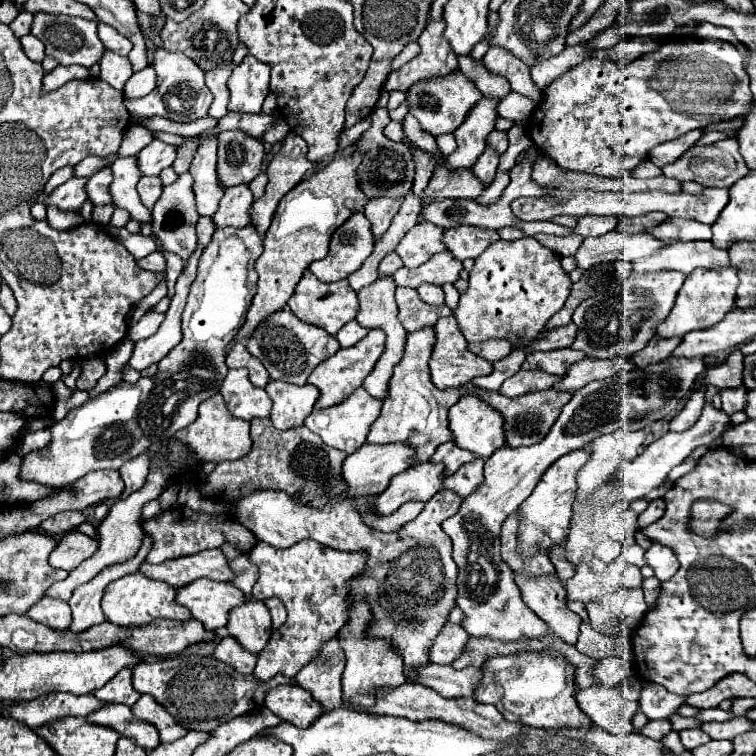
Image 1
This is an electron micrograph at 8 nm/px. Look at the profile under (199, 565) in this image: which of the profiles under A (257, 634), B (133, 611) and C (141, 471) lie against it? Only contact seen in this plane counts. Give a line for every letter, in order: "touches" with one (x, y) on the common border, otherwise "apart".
A: apart
B: touches (156, 579)
C: apart

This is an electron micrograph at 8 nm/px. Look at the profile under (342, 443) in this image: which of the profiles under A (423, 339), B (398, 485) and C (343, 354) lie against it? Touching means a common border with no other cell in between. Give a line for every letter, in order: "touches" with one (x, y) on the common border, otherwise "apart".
A: touches (374, 421)
B: apart
C: touches (341, 400)

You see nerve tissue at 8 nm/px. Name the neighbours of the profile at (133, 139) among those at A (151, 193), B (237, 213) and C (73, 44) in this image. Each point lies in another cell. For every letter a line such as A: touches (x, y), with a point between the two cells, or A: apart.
A: apart
B: apart
C: apart

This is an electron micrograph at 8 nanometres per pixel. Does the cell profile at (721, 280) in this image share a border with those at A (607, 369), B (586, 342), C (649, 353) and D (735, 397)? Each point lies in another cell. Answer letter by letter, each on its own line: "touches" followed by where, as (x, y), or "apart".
A: apart
B: touches (672, 305)
C: touches (667, 338)
D: apart

